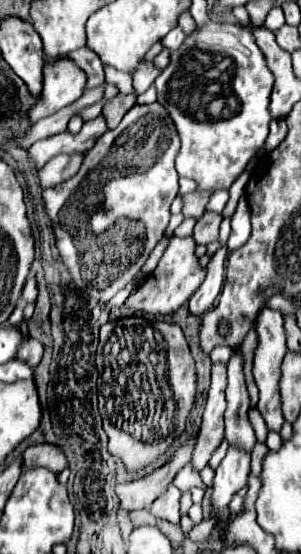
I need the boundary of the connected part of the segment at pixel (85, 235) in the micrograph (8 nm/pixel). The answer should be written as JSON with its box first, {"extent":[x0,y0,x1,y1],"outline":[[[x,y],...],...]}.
{"extent":[44,103,180,303],"outline":[[[160,103],[134,105],[112,131],[106,131],[86,153],[82,169],[62,185],[44,189],[46,213],[52,219],[58,251],[74,279],[74,285],[100,303],[108,303],[126,287],[164,237],[170,221],[170,205],[178,195],[178,173],[174,167],[180,139],[176,125]]]}

